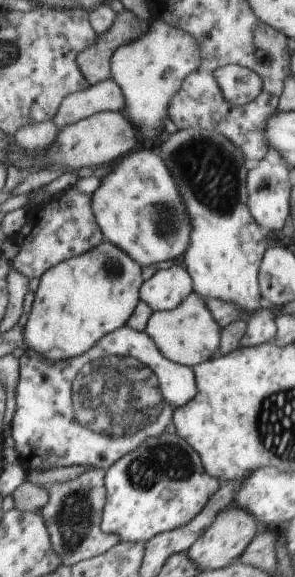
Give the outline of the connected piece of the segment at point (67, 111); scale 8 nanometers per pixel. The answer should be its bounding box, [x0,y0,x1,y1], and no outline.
[53,77,126,132]

